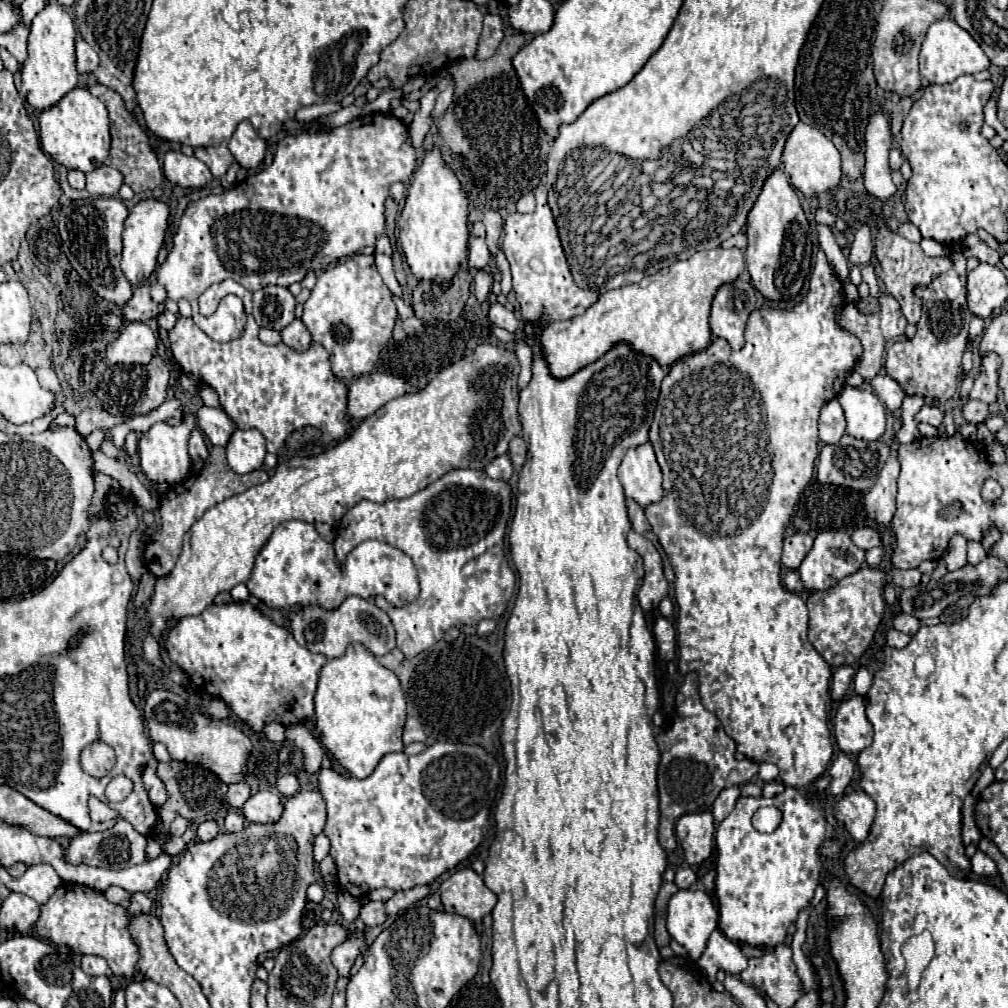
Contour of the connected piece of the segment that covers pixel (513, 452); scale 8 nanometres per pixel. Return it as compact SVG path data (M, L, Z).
M517 436L517 438L511 440L511 444L509 444L509 456L513 460L513 468L521 470L521 466L527 460L527 446L525 446L523 436Z

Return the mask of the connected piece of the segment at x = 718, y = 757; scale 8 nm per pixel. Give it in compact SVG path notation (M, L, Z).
M689 672L685 682L675 698L675 722L669 730L667 738L659 740L661 762L657 770L657 786L659 786L659 808L661 808L661 824L659 824L659 844L667 852L677 850L675 840L675 824L683 814L709 810L715 798L731 786L747 784L755 774L759 764L737 764L735 760L735 742L725 734L721 722L715 714L707 712L699 698L699 676Z

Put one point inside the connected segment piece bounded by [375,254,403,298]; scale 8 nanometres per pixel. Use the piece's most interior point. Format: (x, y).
(382, 262)

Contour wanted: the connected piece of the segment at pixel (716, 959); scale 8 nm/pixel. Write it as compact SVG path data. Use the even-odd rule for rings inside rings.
M715 930L709 936L705 952L697 960L697 966L707 974L709 982L715 982L717 970L723 970L727 974L741 974L747 968L747 958L741 952L739 944L727 940L721 930Z

